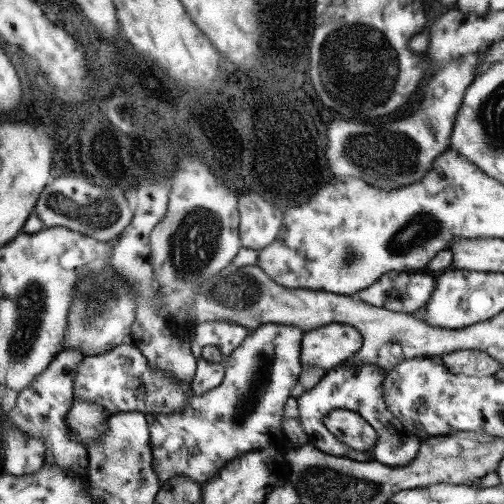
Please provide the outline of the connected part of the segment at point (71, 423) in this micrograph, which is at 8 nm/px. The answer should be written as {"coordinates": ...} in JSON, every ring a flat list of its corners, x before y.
{"coordinates":[[76,398,66,416,66,425,69,427,69,432,73,432,75,438,87,448,87,444,105,432,110,415,112,414,108,414,102,406,90,400]]}

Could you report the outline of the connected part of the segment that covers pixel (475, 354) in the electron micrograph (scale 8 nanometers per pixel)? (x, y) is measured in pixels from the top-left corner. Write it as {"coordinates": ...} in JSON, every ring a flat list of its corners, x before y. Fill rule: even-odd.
{"coordinates":[[456,351,442,355,439,361,444,363,452,373,469,377,492,376,503,367,486,351]]}

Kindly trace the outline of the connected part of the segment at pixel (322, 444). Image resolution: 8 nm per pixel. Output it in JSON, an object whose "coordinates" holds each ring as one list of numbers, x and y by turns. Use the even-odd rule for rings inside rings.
{"coordinates":[[350,362,326,369,320,381,297,398,300,424,312,445,330,456,346,457,354,461,377,461,390,467,402,467,410,463,419,454,421,440,409,435,404,425,388,410,382,398,382,381,382,368,376,364,358,366],[334,409,348,409,360,414,377,433,376,445,371,450,360,452,336,440,323,423,324,417]]}

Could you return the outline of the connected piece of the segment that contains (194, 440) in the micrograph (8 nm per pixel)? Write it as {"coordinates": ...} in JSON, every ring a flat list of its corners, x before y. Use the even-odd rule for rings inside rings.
{"coordinates":[[270,322,260,324,258,328,251,330,242,344,224,360,225,376,216,388,204,394,192,394,182,411,146,414,153,455,151,464,160,480,160,491,162,486,166,486,176,475,190,478,202,486,208,480,214,479,226,464,244,455,246,451,265,451,270,447,281,450,286,448,289,439,283,430,282,420,286,401,291,397,291,390,302,372,300,350,303,333,294,326]]}

